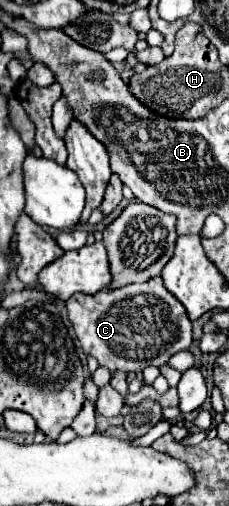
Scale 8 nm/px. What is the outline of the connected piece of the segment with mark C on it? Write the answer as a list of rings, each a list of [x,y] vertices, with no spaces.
[[[158,276],[144,284],[100,290],[94,296],[74,294],[66,308],[84,354],[94,356],[110,372],[136,372],[146,366],[162,366],[172,354],[188,350],[192,344],[192,322],[186,316],[186,308],[164,288]]]

